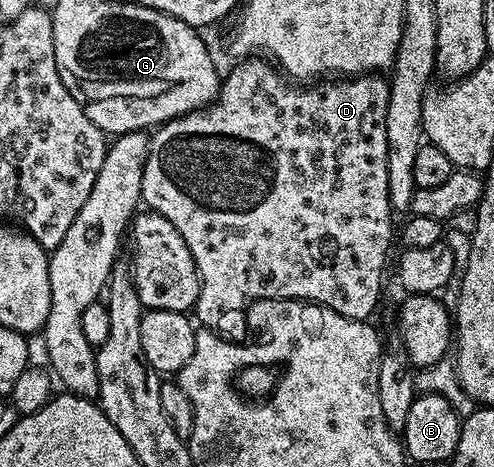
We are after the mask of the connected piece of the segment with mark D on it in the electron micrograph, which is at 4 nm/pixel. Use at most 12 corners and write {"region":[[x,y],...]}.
{"region":[[246,58],[150,136],[196,320],[369,321],[390,85]]}

